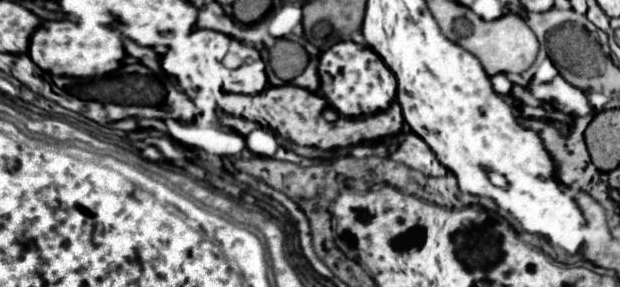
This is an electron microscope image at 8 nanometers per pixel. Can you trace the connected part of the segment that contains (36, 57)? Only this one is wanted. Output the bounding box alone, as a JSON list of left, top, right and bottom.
[30,20,126,78]

